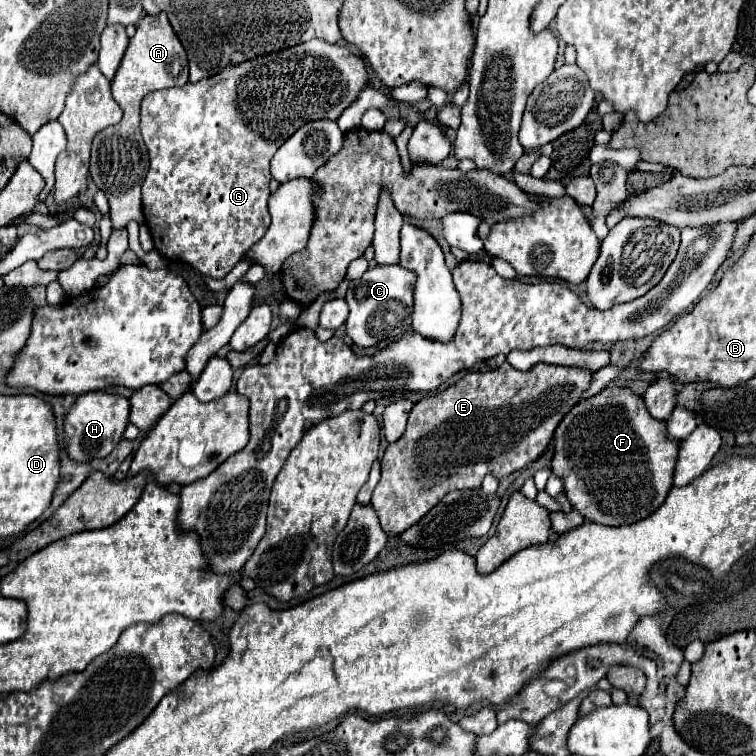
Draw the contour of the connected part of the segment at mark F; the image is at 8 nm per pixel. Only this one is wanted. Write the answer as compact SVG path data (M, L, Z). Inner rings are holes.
M606 387L602 389L598 395L586 399L586 401L580 401L578 405L574 405L570 409L570 413L562 419L562 423L556 427L556 433L554 433L554 441L556 441L556 451L554 451L554 459L552 459L552 473L556 473L558 477L564 479L564 491L570 499L570 503L574 505L574 509L578 509L588 521L594 521L594 523L602 523L602 525L628 525L628 523L636 523L644 517L648 517L650 513L654 513L666 499L668 491L672 489L672 475L674 475L674 465L676 465L676 455L678 455L678 445L680 441L670 441L664 433L666 429L666 423L664 421L656 421L648 415L646 407L644 407L644 401L640 395L634 395L630 389L626 387Z

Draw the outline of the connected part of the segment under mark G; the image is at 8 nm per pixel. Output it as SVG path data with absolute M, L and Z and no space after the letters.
M314 39L274 55L228 67L198 83L148 93L142 101L140 123L150 153L150 171L142 185L142 209L154 239L154 249L160 251L166 261L188 263L214 279L224 279L270 225L268 183L272 179L272 155L304 123L338 119L368 85L368 67L354 49Z

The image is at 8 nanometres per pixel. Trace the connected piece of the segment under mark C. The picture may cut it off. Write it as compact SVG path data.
M374 265L360 279L350 281L346 291L346 303L350 307L350 315L346 319L346 335L358 347L374 347L382 341L390 341L402 337L410 325L412 313L412 297L414 297L416 275L400 265Z

